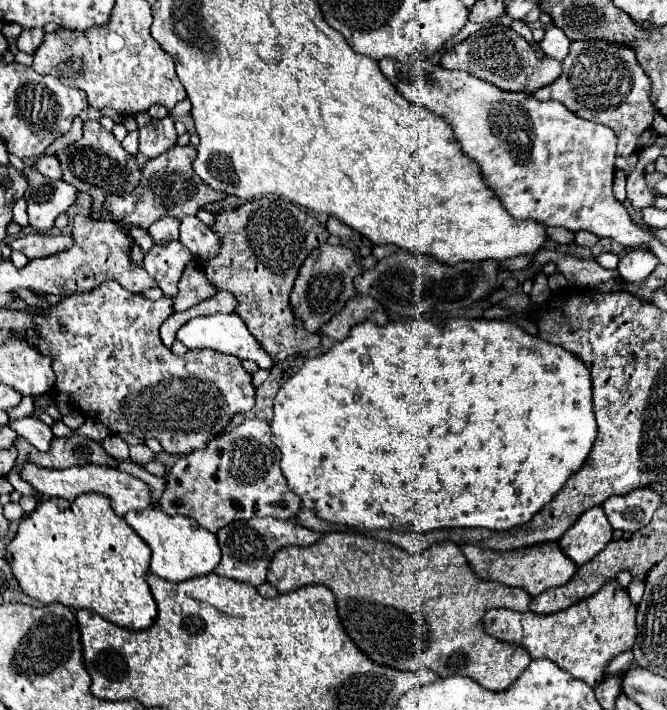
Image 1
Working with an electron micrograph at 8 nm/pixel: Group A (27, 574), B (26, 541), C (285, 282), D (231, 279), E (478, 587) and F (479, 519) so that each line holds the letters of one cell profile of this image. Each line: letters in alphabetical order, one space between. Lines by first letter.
A B
C D
E
F

